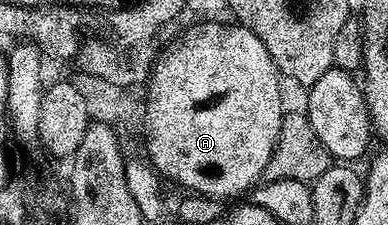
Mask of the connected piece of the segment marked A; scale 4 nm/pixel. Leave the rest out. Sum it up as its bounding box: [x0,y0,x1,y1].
[143,21,285,202]

